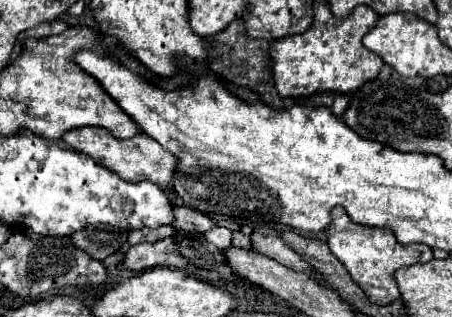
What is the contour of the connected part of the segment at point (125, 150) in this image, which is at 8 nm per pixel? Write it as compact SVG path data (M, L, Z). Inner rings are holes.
M86 126L86 128L74 128L74 130L66 132L62 136L62 140L74 150L90 154L90 158L94 158L98 164L106 166L108 170L116 172L120 178L124 178L128 182L150 180L158 186L164 186L164 184L172 182L174 170L178 168L178 160L168 150L158 146L158 142L154 142L148 134L136 134L134 138L122 140L122 138L114 138L108 130L102 130L100 126Z

